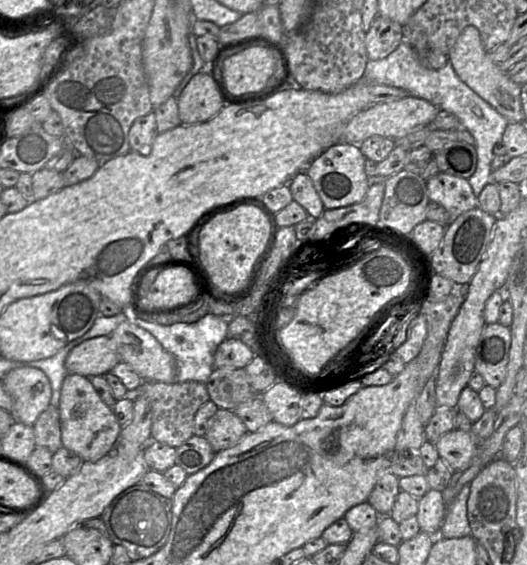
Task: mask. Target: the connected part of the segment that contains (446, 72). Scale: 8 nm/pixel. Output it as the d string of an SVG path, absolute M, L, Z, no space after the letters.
M403 39L395 51L386 58L376 61L368 60L363 80L371 84L403 89L409 95L427 100L438 109L446 110L457 116L460 126L469 131L475 139L477 166L468 181L475 196L478 197L485 185L491 181L493 147L497 142L502 141L503 133L510 123L509 120L466 85L458 77L449 60L442 68L427 68L406 39Z

